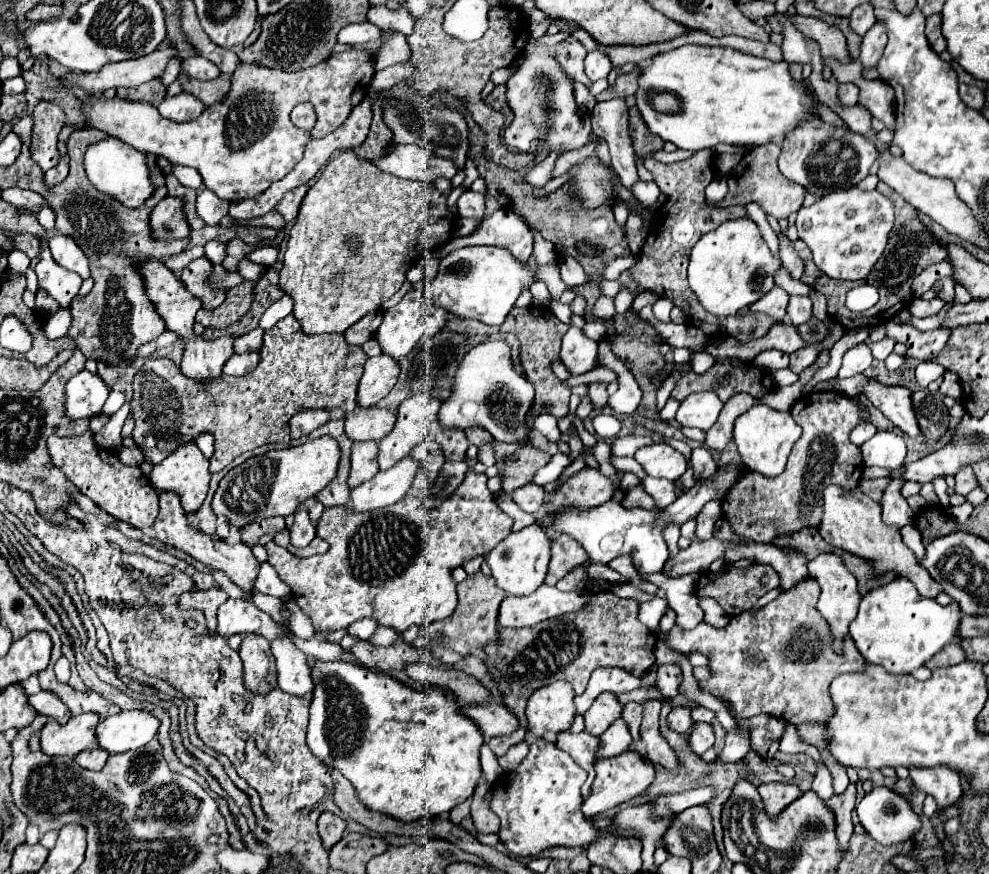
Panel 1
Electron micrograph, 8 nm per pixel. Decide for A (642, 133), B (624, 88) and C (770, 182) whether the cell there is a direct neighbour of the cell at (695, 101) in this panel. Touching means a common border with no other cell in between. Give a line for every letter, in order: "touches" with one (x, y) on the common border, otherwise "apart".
A: touches (647, 125)
B: touches (638, 79)
C: touches (765, 144)

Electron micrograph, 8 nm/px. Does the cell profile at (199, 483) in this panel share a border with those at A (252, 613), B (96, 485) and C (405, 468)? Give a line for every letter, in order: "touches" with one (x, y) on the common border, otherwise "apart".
A: apart
B: touches (151, 485)
C: apart

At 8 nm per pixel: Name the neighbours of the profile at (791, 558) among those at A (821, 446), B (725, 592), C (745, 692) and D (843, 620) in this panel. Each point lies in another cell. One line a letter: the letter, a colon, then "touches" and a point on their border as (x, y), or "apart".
A: touches (757, 541)
B: touches (773, 567)
C: touches (795, 584)
D: touches (807, 568)

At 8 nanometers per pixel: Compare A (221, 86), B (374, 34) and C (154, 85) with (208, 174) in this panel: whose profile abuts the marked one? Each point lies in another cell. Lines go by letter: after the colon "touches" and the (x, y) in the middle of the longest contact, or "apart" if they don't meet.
A: touches (224, 95)
B: touches (358, 44)
C: touches (137, 100)

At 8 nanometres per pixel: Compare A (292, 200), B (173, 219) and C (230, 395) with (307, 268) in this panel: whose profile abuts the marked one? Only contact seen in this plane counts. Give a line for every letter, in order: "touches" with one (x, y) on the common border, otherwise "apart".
A: touches (301, 202)
B: apart
C: touches (314, 333)

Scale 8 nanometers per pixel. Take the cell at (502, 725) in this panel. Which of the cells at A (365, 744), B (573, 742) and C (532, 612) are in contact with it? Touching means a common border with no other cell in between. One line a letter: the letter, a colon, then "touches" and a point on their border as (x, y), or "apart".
A: touches (474, 721)
B: apart
C: apart

